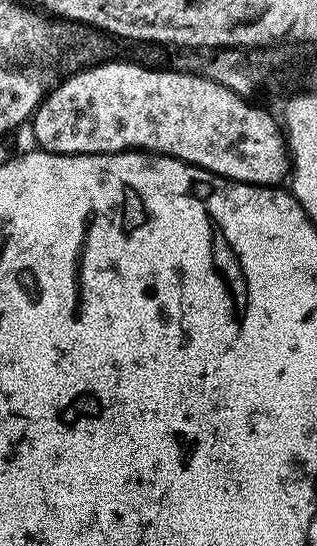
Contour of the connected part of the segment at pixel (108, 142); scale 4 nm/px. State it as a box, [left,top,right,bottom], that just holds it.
[31,60,291,186]

